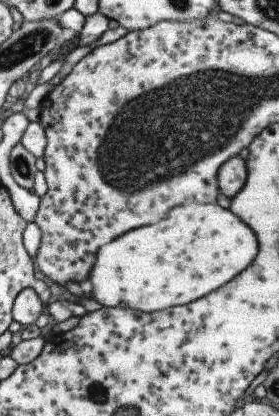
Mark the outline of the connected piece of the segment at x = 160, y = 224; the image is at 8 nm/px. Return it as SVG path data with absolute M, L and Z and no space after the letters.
M183 204L170 209L157 223L128 231L95 252L87 276L92 286L90 298L108 308L120 306L147 313L187 305L231 281L252 263L256 255L255 234L229 209L222 209L217 204Z

